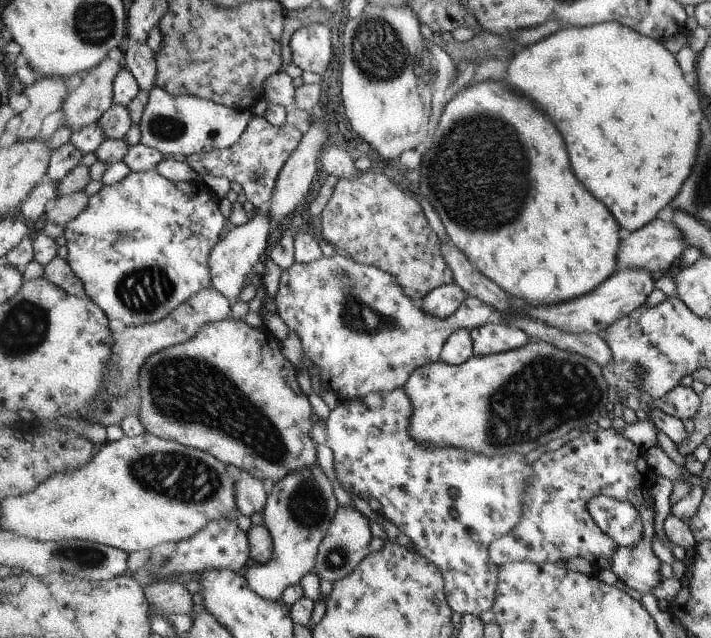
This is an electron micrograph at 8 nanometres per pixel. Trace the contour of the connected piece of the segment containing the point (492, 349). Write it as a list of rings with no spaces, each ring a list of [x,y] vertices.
[[[490,322],[469,333],[473,342],[473,354],[476,356],[511,351],[530,342],[530,338],[521,328],[502,322]]]

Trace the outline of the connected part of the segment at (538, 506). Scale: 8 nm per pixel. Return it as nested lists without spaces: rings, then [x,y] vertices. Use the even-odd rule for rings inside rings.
[[[593,427],[566,442],[555,451],[545,452],[533,462],[533,476],[527,488],[526,512],[507,535],[494,541],[490,558],[498,568],[506,563],[528,561],[542,565],[570,558],[586,558],[596,572],[612,570],[619,585],[636,595],[650,592],[660,584],[660,560],[652,548],[654,536],[654,500],[648,488],[654,484],[654,470],[640,454],[638,446],[614,429]],[[598,495],[628,502],[641,516],[643,535],[632,547],[621,547],[596,522],[592,522],[588,502]]]

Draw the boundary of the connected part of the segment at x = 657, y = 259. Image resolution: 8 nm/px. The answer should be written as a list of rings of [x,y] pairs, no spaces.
[[[655,218],[653,221],[650,221],[648,225],[643,226],[641,229],[632,231],[630,236],[622,238],[620,248],[617,254],[617,270],[623,271],[624,269],[644,269],[648,272],[658,272],[662,270],[663,273],[668,273],[673,269],[674,263],[678,261],[678,257],[682,254],[682,250],[686,248],[684,232],[674,224],[674,222],[666,220],[661,220]]]

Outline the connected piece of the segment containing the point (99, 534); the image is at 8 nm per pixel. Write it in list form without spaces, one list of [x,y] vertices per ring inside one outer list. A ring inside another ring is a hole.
[[[150,431],[145,432],[143,435],[137,437],[130,437],[125,435],[119,441],[107,442],[99,446],[95,452],[94,458],[90,464],[85,467],[76,469],[71,473],[58,473],[50,477],[46,482],[43,482],[30,496],[19,496],[8,498],[4,500],[4,516],[2,516],[1,523],[4,524],[3,530],[14,530],[22,536],[29,536],[29,538],[43,540],[43,541],[63,541],[70,539],[82,539],[92,541],[95,543],[102,543],[108,546],[118,547],[124,549],[127,553],[140,552],[145,550],[154,550],[156,546],[164,544],[164,542],[181,543],[188,540],[202,529],[205,529],[212,521],[219,521],[222,519],[236,520],[238,514],[237,510],[237,492],[236,482],[234,478],[230,477],[228,472],[228,465],[222,462],[217,456],[212,453],[203,451],[196,447],[189,447],[178,441],[166,440],[159,437]]]

